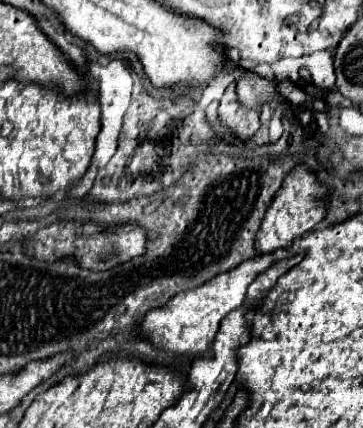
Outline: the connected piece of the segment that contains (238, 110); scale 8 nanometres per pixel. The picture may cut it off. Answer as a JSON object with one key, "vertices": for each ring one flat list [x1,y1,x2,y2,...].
{"vertices":[[230,84,220,100,218,108,220,122,226,124,232,132,236,132,242,140,250,138,260,128,260,112,250,110,238,102,236,84]]}

